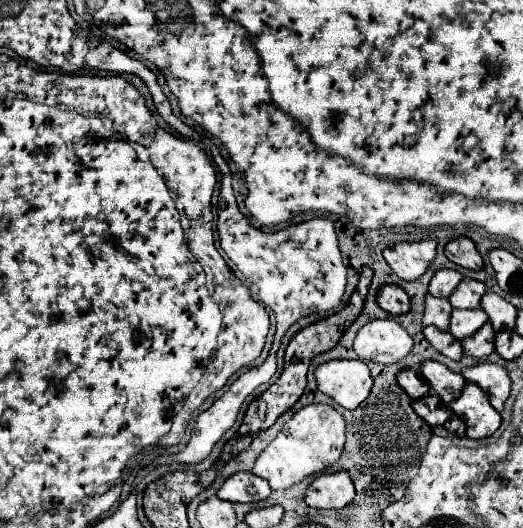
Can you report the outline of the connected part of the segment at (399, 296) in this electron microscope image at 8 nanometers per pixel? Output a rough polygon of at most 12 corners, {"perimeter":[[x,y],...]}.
{"perimeter":[[396,284],[378,290],[380,308],[404,314],[410,308],[406,292]]}

